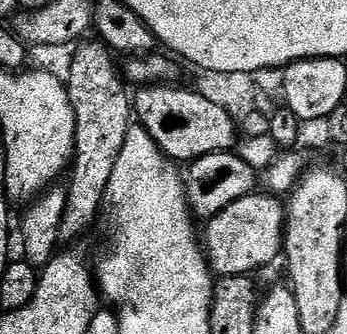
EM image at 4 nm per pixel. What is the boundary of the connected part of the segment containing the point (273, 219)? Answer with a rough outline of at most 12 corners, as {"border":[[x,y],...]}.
{"border":[[272,193],[232,201],[203,227],[214,276],[247,275],[285,246]]}

